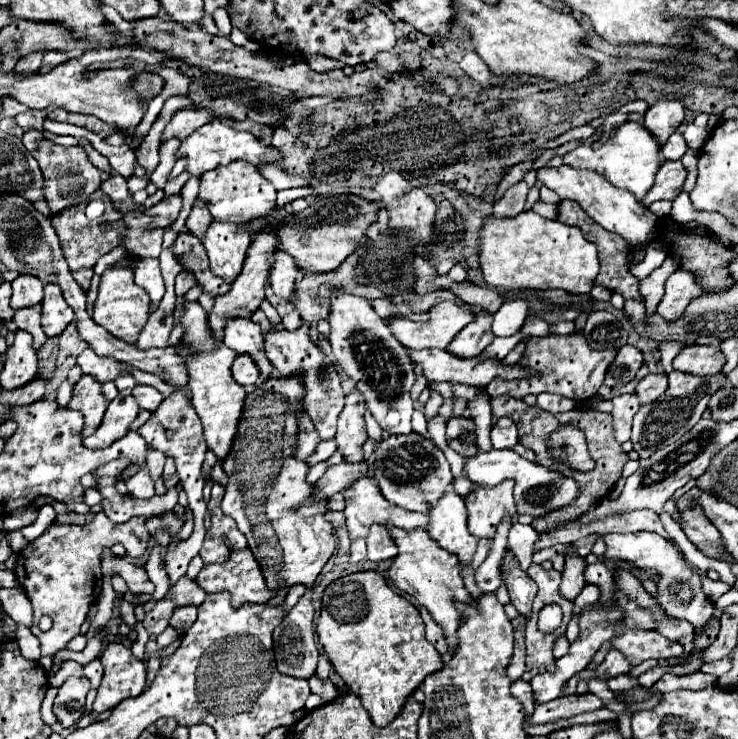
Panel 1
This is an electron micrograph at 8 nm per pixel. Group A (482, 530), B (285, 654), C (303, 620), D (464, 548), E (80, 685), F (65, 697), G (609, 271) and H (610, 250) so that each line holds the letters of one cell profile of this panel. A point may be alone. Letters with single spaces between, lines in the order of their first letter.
A
B C
D
E F
G H

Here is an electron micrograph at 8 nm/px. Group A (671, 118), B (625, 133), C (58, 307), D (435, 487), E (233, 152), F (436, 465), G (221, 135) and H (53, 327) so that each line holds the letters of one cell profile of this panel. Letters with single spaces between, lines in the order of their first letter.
A
B
C H
D F
E G

